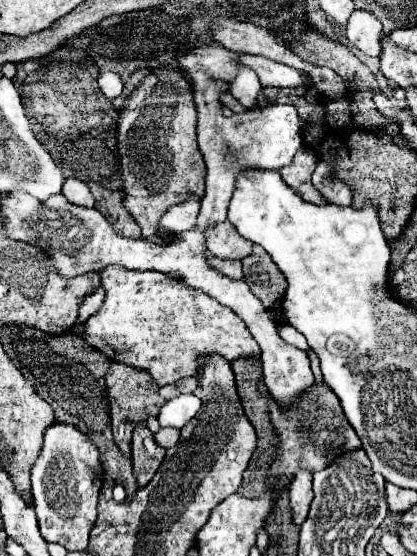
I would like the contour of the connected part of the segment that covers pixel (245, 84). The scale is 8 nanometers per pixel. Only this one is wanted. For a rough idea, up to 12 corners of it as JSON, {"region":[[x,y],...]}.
{"region":[[240,69],[230,93],[256,107],[260,81],[252,69]]}

